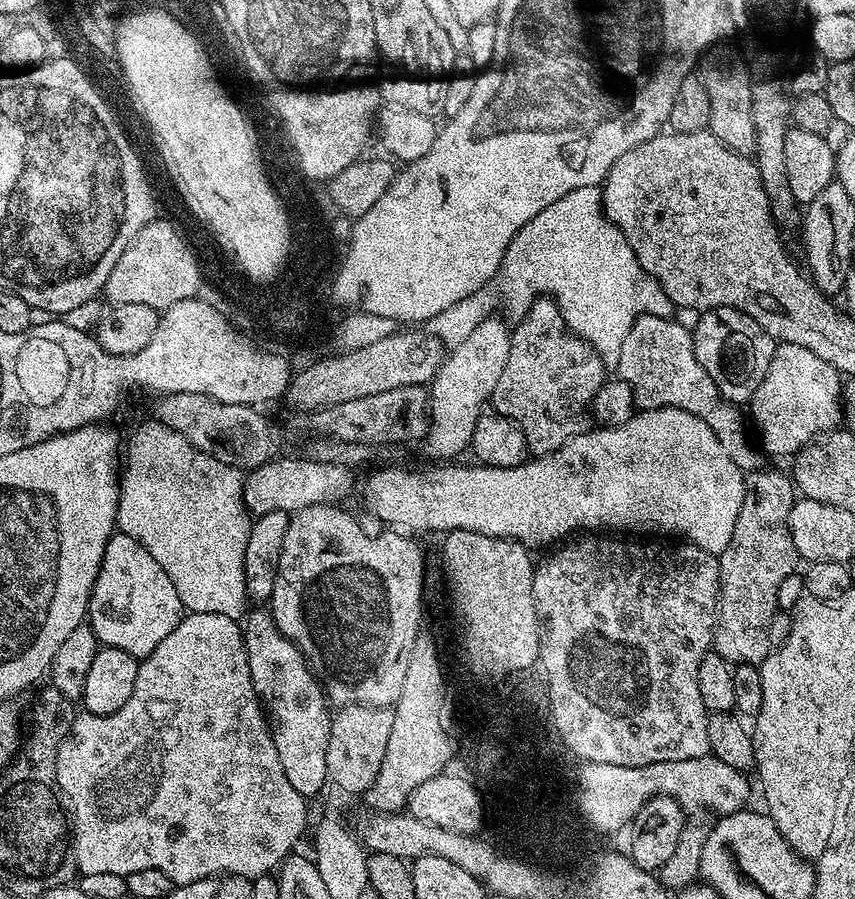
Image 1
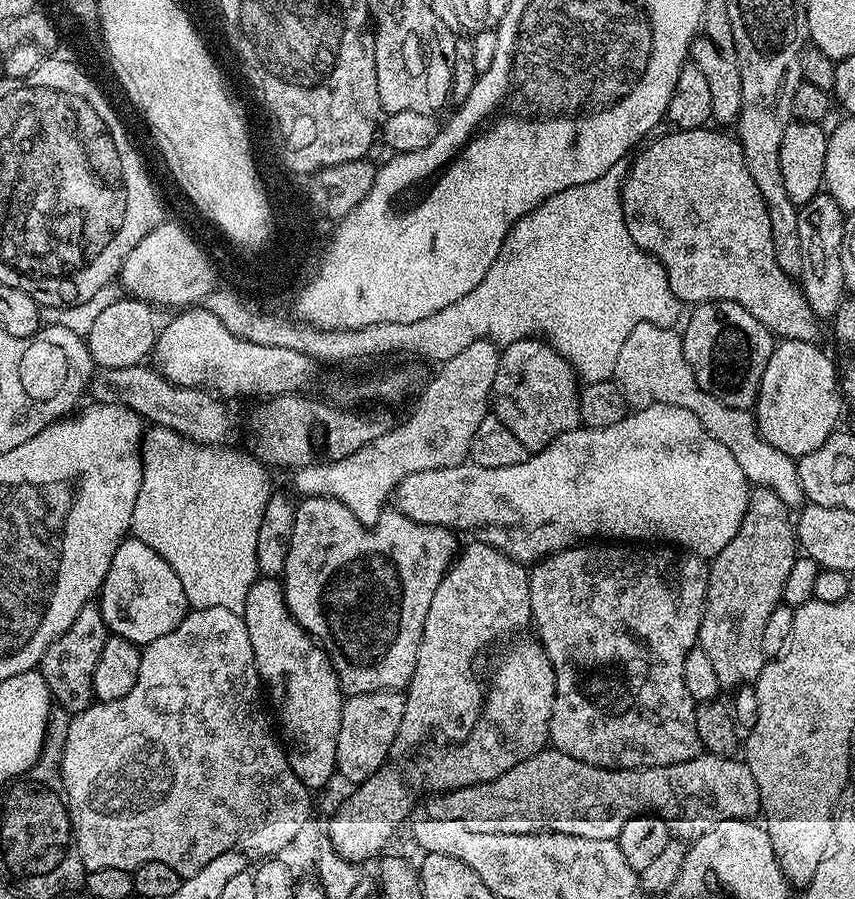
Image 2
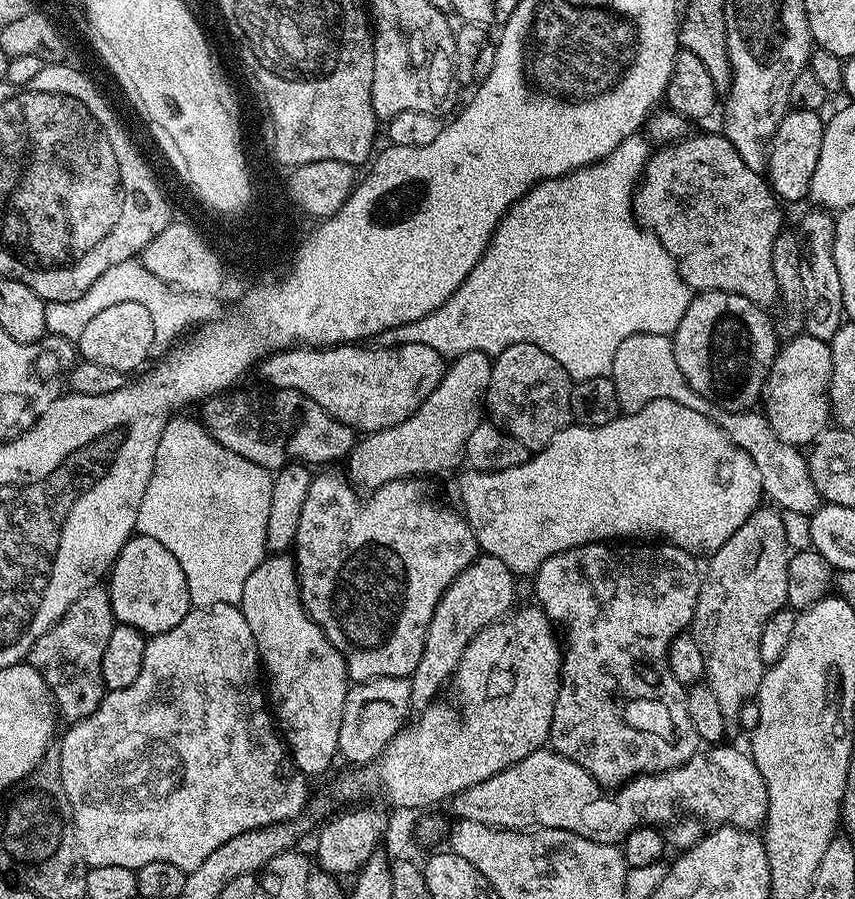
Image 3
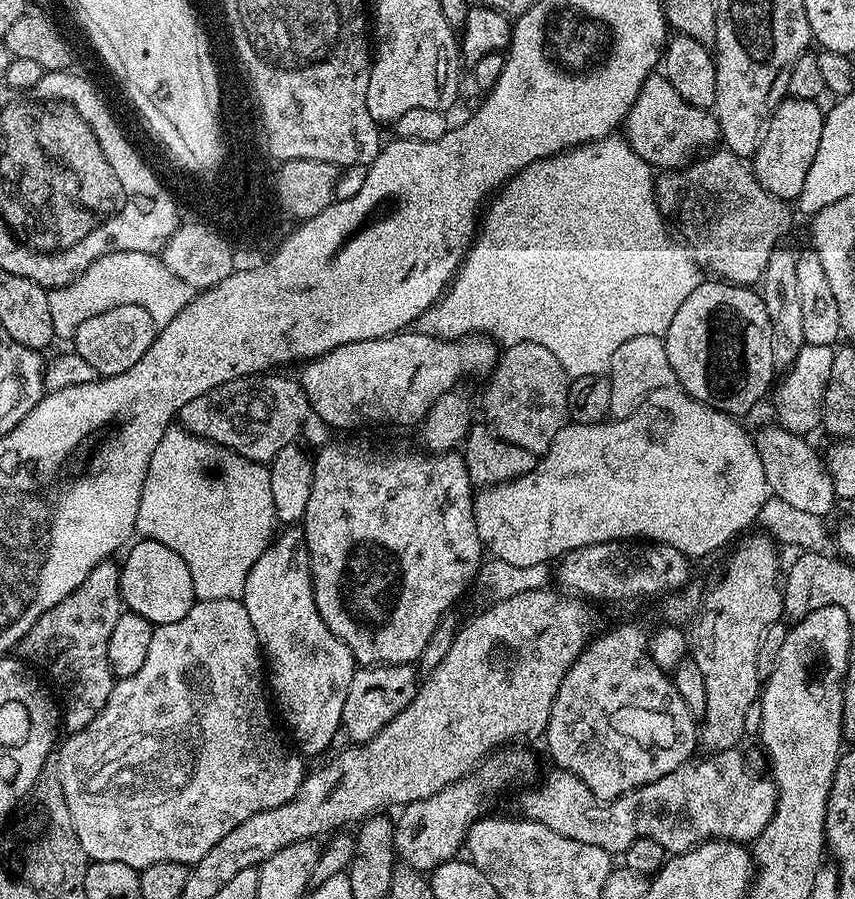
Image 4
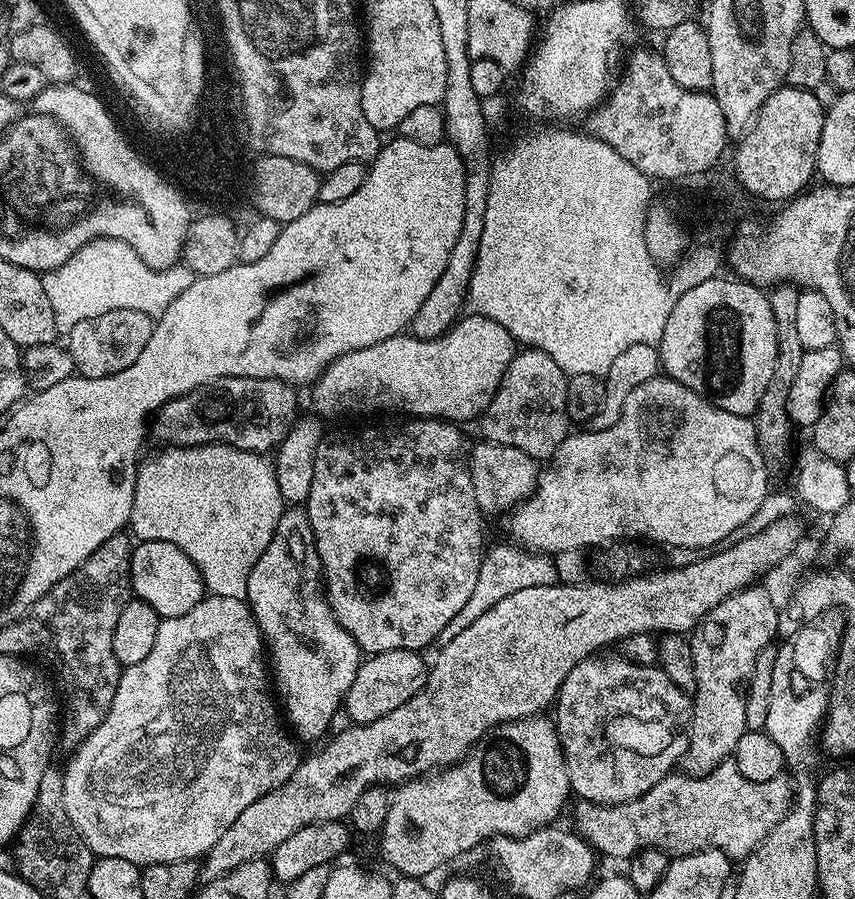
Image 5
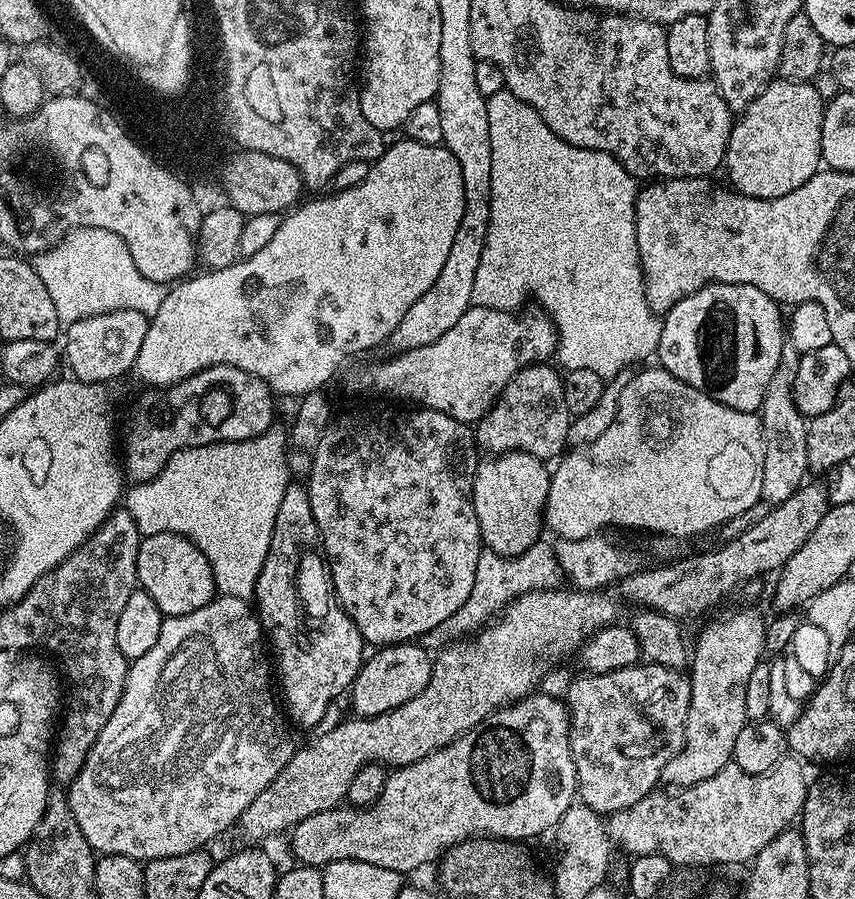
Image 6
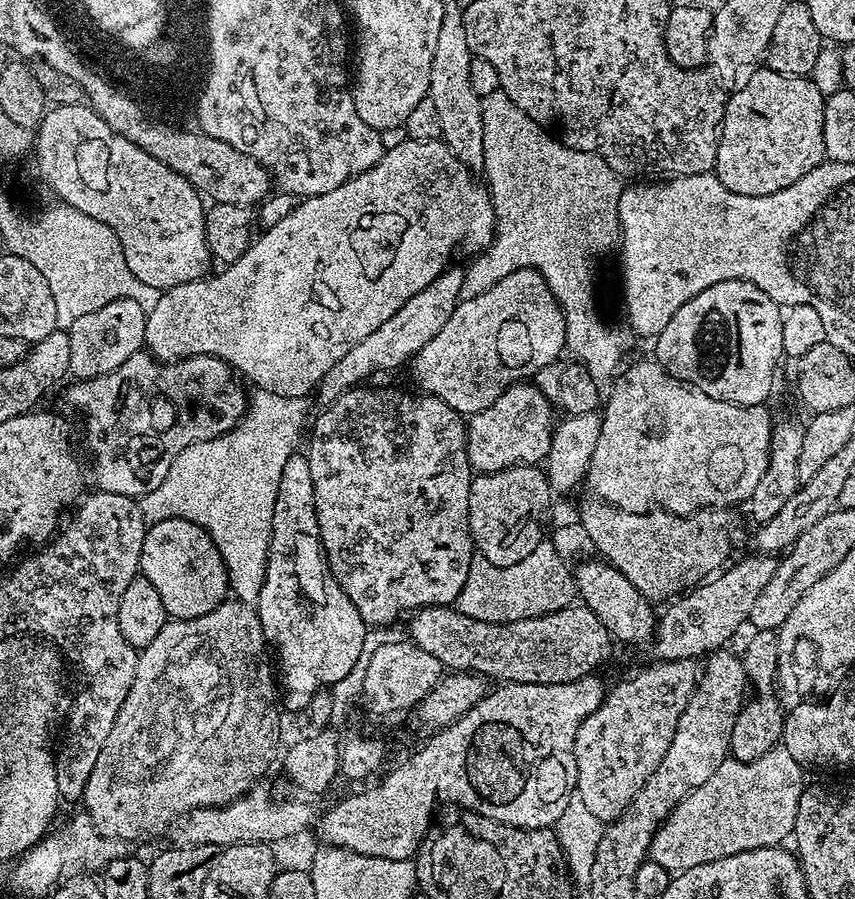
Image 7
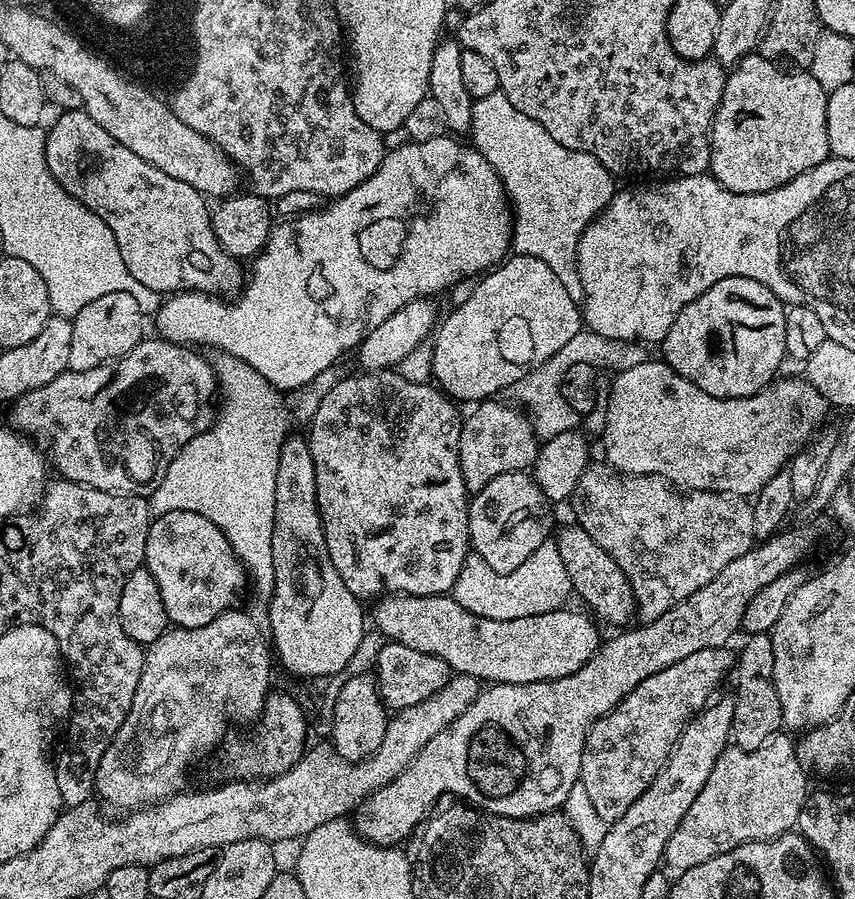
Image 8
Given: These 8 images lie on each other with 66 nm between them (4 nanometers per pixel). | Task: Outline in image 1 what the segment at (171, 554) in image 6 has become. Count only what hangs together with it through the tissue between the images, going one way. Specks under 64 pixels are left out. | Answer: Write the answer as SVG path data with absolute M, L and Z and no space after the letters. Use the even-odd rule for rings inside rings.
M114 534L108 540L88 603L86 620L97 641L105 648L126 650L126 654L143 658L178 626L184 611L178 590L174 590L174 582L170 582L170 574L158 566L154 554L134 538Z

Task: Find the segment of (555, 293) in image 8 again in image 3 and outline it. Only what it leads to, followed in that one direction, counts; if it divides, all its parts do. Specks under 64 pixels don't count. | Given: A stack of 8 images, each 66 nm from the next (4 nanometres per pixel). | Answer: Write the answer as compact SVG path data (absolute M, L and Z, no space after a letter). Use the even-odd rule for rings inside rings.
M363 343L335 346L297 346L265 356L258 373L269 389L289 388L308 396L327 416L350 426L357 433L367 434L398 426L410 418L434 394L442 382L445 357L430 346L397 344L394 348L364 348Z

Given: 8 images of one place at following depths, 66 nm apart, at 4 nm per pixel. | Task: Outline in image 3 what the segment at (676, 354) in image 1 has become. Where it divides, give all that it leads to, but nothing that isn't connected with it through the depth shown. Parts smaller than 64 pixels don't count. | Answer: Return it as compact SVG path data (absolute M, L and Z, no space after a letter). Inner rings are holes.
M636 332L626 338L626 342L618 346L618 354L614 354L614 366L610 375L614 390L618 390L621 413L631 414L642 410L642 406L658 398L682 402L682 406L690 406L690 410L709 411L708 400L699 396L690 382L686 382L682 370L678 370L678 358L674 358L672 341L662 334ZM720 410L715 413L714 419L734 446L738 446L743 452L750 454L750 458L758 470L763 495L767 499L769 496L773 500L769 501L777 509L783 510L785 513L811 514L820 507L822 503L820 492L814 486L814 478L810 478L807 455L797 445L787 444L778 439L763 411L726 412Z

